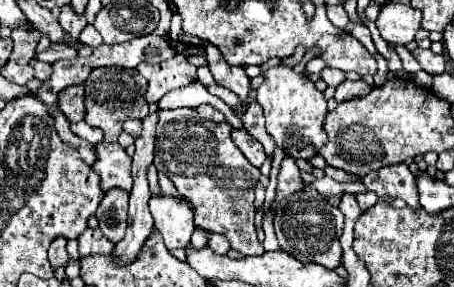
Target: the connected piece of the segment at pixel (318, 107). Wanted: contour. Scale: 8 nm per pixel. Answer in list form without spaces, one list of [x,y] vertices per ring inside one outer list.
[[[284,62],[264,70],[264,82],[256,90],[256,100],[264,110],[268,134],[292,158],[308,160],[318,154],[322,144],[326,144],[326,132],[322,128],[328,112],[326,98],[304,72],[294,72],[292,66],[286,66]]]

